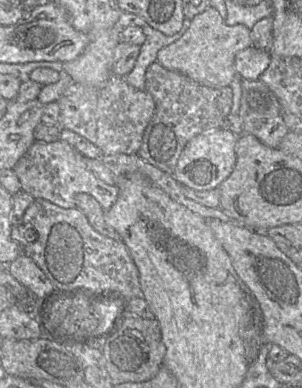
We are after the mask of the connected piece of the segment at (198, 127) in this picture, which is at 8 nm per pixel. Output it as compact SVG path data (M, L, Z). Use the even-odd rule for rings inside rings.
M158 61L152 63L146 70L145 90L155 103L155 111L144 131L138 155L152 166L172 175L184 147L193 137L205 131L221 128L224 118L231 111L233 91L231 86L211 88L201 85L182 73L164 68Z

